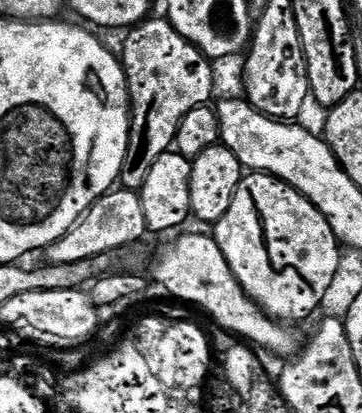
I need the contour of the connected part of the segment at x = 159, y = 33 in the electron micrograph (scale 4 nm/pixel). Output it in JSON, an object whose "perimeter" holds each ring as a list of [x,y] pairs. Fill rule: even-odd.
{"perimeter":[[[148,18],[130,28],[127,44],[121,50],[127,87],[131,90],[131,144],[127,164],[123,166],[121,187],[125,191],[142,192],[145,177],[153,163],[175,146],[175,138],[183,118],[193,109],[210,104],[215,91],[215,71],[208,59],[166,18]]]}

